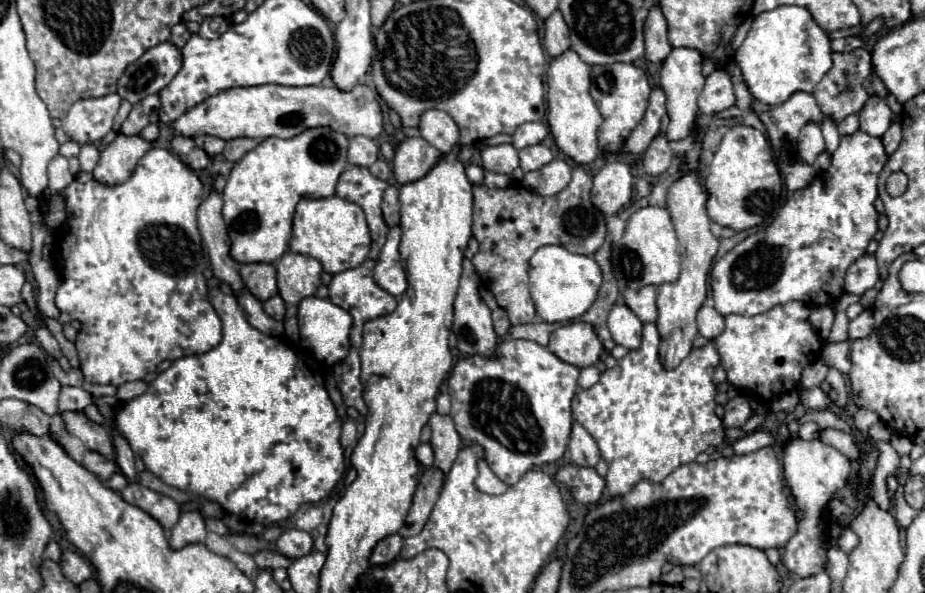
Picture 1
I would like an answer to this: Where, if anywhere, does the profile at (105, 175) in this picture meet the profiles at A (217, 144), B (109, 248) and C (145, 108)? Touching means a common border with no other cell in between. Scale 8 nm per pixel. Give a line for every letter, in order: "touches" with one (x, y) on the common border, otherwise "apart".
A: apart
B: touches (122, 181)
C: touches (129, 134)

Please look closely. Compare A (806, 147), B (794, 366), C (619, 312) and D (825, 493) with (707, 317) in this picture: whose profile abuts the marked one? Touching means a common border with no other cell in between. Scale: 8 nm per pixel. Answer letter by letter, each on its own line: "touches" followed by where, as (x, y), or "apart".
A: apart
B: touches (722, 331)
C: apart
D: apart

